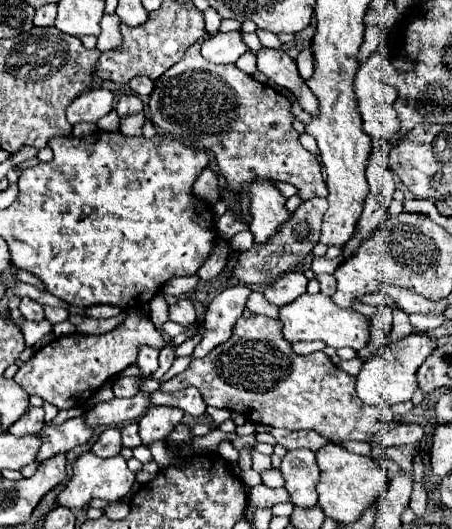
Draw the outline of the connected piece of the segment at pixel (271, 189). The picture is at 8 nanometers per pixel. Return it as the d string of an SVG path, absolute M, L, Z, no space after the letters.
M269 180L253 182L247 192L251 194L253 214L249 230L253 232L255 242L267 242L267 238L277 232L277 228L291 216L291 212L285 210L285 198Z

